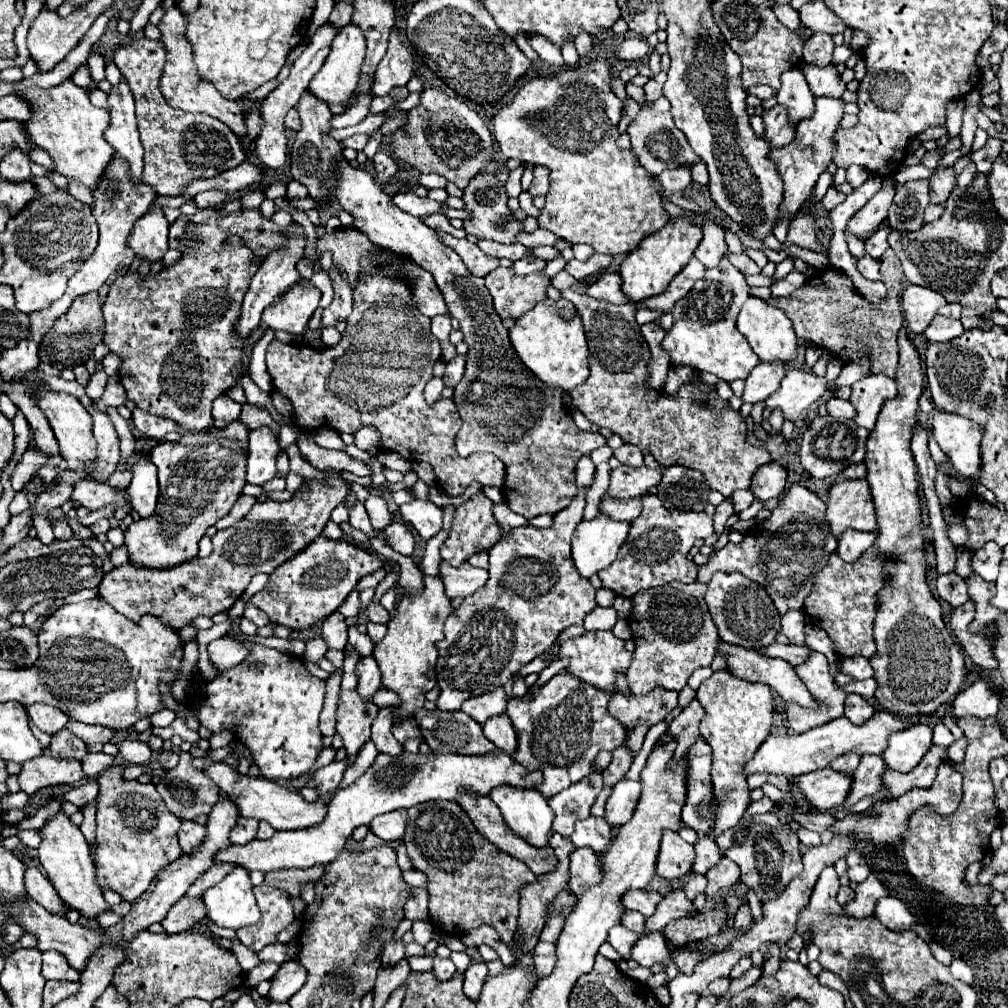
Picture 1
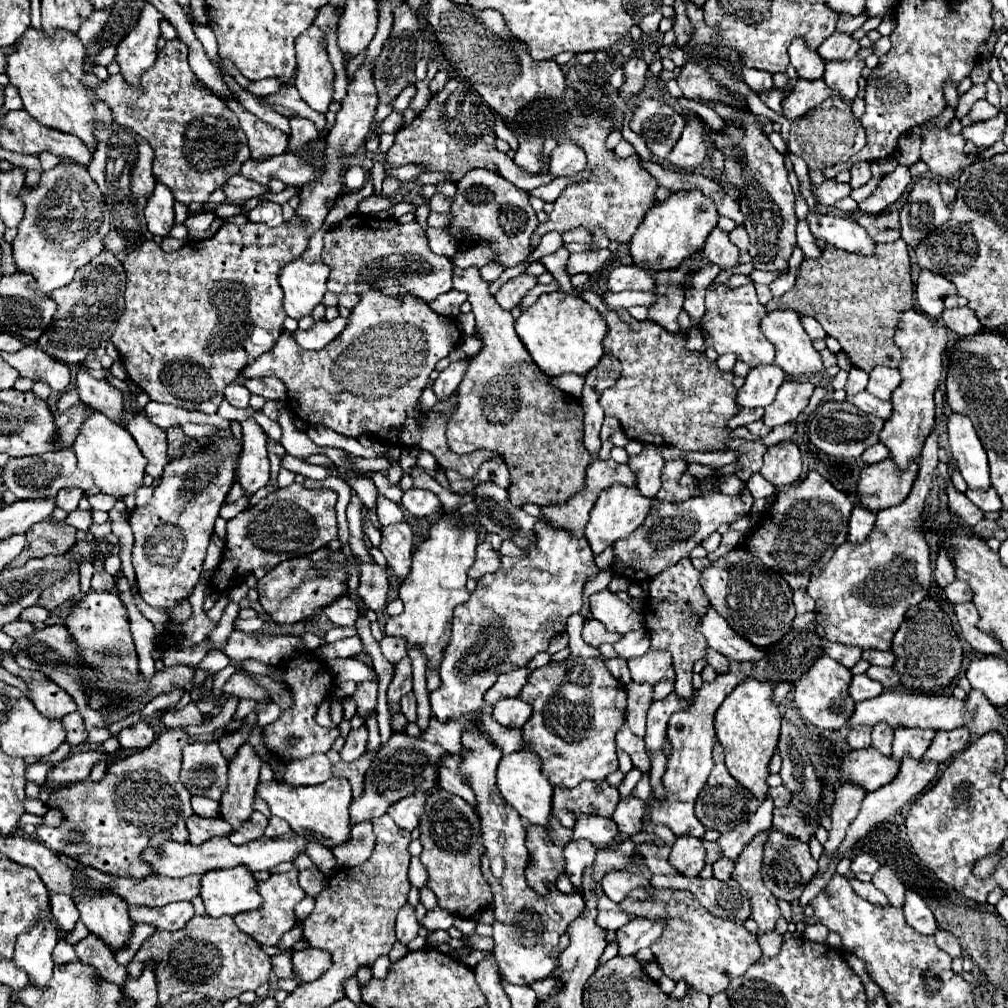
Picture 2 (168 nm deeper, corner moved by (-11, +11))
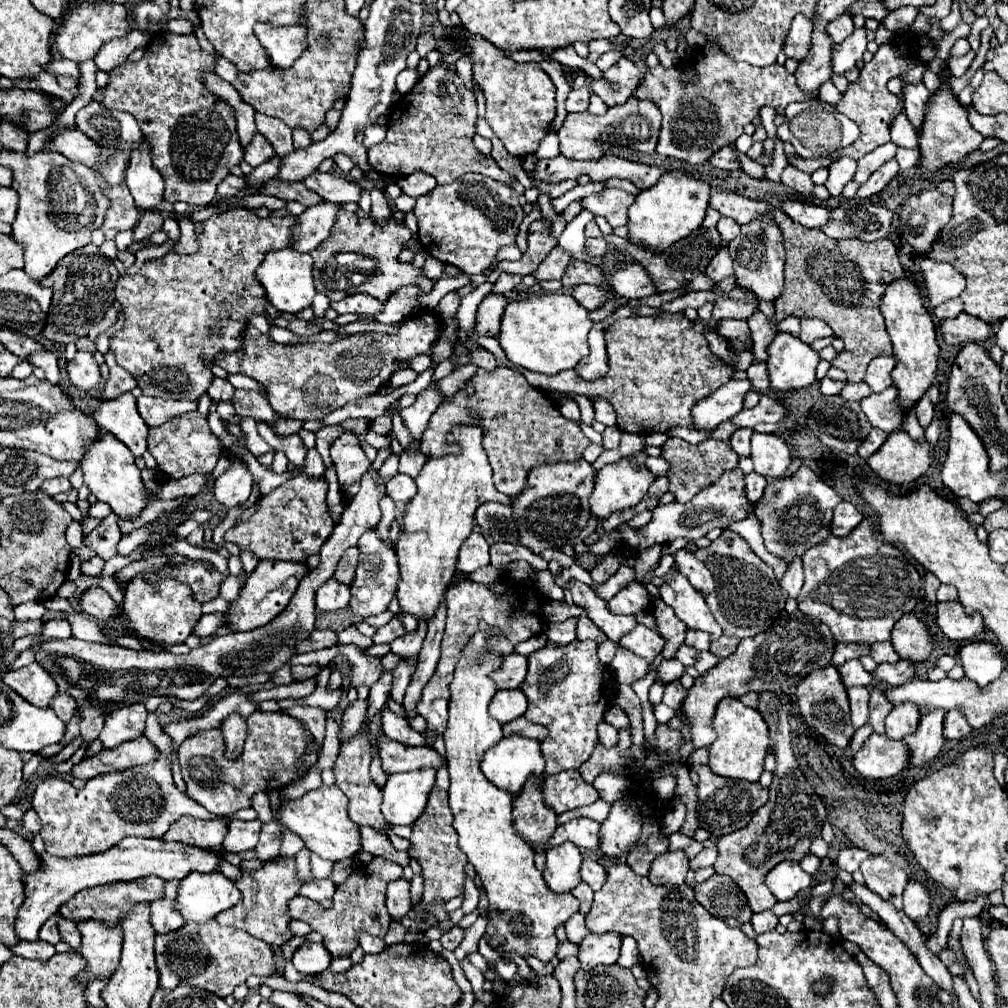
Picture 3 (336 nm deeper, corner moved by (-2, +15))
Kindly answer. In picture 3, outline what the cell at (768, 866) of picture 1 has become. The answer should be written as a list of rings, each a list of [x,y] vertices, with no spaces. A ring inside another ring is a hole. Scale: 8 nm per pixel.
[[[784,860],[766,876],[766,886],[778,900],[792,900],[798,892],[810,888],[812,876],[806,874],[798,862]]]

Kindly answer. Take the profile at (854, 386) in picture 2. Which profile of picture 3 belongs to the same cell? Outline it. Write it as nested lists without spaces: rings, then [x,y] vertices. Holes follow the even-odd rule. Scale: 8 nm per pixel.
[[[858,382],[858,384],[846,384],[846,388],[842,390],[842,396],[846,396],[846,400],[862,400],[866,396],[870,396],[870,386],[866,386],[864,382]]]

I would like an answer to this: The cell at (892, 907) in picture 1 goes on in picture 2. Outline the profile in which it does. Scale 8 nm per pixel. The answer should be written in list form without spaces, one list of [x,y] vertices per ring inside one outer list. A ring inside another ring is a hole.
[[[907,890],[903,912],[905,912],[907,924],[911,928],[915,928],[919,934],[935,934],[935,930],[937,930],[935,916],[933,916],[933,912],[929,910],[929,906],[925,904],[925,900],[919,894]]]

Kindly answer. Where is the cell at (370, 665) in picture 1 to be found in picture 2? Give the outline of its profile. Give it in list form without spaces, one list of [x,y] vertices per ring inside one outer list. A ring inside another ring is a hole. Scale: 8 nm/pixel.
[[[383,636],[383,640],[379,642],[381,646],[381,652],[383,656],[389,660],[389,662],[399,662],[403,656],[407,656],[407,642],[403,638],[397,638],[397,636]]]

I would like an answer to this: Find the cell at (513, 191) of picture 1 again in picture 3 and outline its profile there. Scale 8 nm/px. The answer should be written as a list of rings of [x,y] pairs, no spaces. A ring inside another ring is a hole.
[[[470,34],[466,40],[454,40],[448,44],[466,44],[472,48],[470,56],[474,58],[474,82],[484,90],[486,96],[484,118],[502,140],[508,154],[516,158],[534,154],[556,116],[556,86],[552,84],[548,74],[540,68],[538,62],[522,64],[506,58],[502,50],[480,36]]]

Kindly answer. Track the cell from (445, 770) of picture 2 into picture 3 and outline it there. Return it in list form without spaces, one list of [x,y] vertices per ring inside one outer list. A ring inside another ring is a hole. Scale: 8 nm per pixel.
[[[380,736],[376,740],[376,754],[382,760],[382,770],[386,774],[410,772],[418,768],[438,770],[444,762],[444,758],[434,748],[426,748],[426,746],[408,748],[394,740],[388,740],[386,736]]]

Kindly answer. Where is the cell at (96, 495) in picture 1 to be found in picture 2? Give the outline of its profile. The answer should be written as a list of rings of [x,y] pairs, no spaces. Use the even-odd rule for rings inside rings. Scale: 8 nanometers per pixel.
[[[61,450],[61,452],[45,452],[41,456],[25,456],[25,458],[11,458],[5,464],[3,472],[3,482],[5,486],[21,500],[27,498],[47,498],[55,496],[61,488],[71,488],[77,486],[81,490],[91,490],[95,482],[91,480],[89,472],[83,472],[75,464],[75,454],[73,450]]]

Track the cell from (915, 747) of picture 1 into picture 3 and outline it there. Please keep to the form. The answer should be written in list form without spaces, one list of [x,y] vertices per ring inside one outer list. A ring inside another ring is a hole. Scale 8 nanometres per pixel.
[[[896,704],[886,716],[886,734],[894,740],[902,740],[908,734],[914,734],[918,726],[920,712],[914,704]]]

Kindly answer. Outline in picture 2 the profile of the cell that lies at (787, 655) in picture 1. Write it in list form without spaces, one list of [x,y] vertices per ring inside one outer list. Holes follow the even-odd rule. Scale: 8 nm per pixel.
[[[823,642],[823,654],[827,654],[829,658],[841,662],[847,668],[853,668],[855,662],[861,658],[861,648],[857,646],[847,646],[847,644],[839,644],[839,642]]]

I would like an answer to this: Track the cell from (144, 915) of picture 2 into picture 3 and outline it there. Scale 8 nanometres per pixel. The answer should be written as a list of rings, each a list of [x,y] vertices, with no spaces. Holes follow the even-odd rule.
[[[154,900],[150,906],[150,922],[156,934],[174,932],[184,926],[184,918],[174,910],[172,900]]]

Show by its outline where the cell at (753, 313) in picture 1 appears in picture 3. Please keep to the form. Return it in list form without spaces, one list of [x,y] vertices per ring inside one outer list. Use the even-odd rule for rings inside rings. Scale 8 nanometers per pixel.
[[[778,334],[768,346],[768,374],[774,392],[798,392],[816,380],[820,356],[802,340]]]

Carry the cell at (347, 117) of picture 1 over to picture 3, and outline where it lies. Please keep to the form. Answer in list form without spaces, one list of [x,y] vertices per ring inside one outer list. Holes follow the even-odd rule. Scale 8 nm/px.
[[[293,129],[292,139],[294,149],[302,149],[312,144],[311,134],[304,129]]]

